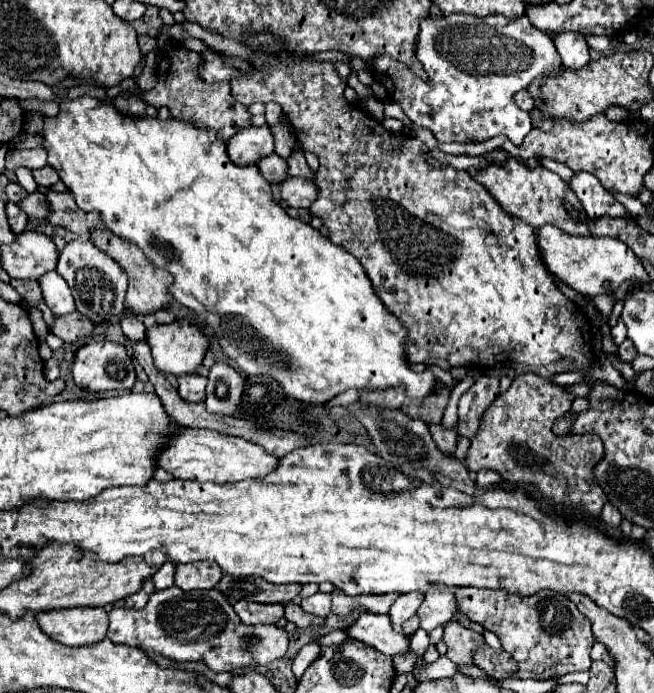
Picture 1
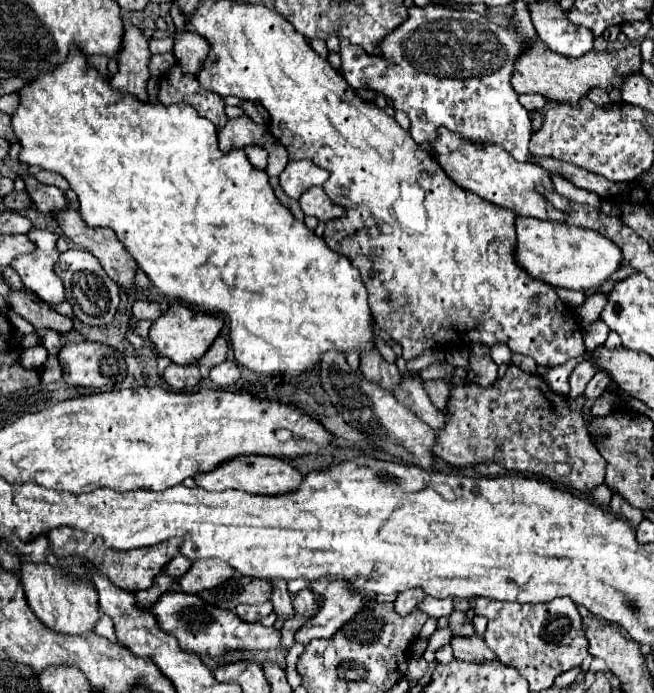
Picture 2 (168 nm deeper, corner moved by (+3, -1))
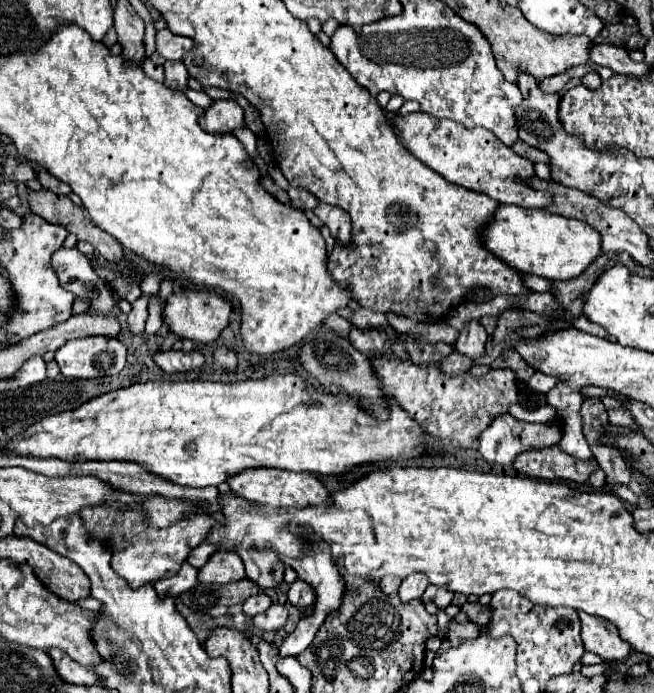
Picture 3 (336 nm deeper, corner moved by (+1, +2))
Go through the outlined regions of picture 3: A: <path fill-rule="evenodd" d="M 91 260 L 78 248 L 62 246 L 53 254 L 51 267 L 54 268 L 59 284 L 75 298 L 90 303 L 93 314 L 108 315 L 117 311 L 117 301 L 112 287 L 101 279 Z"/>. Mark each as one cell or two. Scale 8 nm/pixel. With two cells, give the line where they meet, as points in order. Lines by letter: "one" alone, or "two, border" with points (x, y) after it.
A: one

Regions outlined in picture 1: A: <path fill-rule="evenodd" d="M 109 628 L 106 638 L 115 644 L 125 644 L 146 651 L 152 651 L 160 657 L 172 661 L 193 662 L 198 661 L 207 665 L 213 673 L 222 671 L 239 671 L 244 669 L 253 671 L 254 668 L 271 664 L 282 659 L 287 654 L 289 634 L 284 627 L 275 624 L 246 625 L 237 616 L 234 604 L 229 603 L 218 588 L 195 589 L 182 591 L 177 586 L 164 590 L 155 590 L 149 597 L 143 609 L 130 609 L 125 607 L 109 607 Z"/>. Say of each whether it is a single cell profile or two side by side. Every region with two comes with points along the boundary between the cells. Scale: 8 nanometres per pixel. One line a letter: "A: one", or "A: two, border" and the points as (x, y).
A: one

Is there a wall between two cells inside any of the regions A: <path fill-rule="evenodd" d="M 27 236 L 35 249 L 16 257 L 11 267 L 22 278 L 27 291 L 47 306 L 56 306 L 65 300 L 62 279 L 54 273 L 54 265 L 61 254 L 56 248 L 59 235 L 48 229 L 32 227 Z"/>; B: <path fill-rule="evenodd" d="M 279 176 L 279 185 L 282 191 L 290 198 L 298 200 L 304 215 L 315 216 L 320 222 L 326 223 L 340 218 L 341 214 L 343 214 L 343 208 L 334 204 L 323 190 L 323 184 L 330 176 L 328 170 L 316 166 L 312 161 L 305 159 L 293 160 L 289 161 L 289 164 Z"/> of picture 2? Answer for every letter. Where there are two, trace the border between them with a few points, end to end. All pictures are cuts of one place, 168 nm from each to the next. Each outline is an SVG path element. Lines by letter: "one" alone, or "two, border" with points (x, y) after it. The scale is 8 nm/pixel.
A: one
B: two, border (322, 186), (314, 185), (308, 188), (299, 199)

